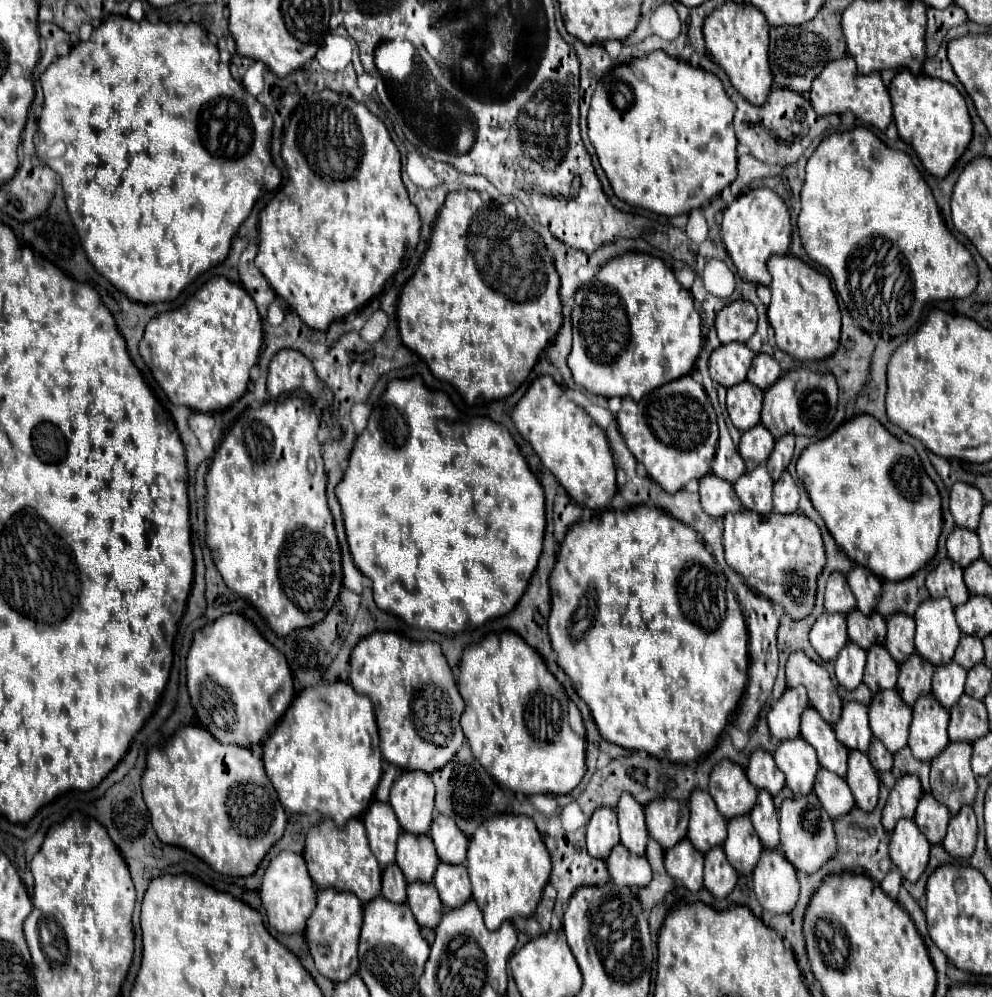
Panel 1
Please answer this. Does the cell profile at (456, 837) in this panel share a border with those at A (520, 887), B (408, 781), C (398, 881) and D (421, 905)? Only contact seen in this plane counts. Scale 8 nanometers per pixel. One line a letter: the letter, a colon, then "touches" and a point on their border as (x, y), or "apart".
A: touches (467, 850)
B: touches (430, 823)
C: apart
D: apart

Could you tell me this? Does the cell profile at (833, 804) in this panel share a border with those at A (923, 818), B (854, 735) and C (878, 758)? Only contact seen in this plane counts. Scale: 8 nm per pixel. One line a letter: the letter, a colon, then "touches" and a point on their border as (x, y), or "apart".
A: apart
B: apart
C: apart

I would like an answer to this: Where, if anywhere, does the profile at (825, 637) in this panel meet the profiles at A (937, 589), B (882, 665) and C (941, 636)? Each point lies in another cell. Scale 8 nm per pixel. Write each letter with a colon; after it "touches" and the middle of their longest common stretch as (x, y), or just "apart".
A: apart
B: apart
C: apart

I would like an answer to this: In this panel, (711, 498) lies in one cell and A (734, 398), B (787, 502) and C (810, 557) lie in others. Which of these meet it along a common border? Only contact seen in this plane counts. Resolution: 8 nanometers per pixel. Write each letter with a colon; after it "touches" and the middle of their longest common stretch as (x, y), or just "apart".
A: apart
B: apart
C: touches (732, 512)

